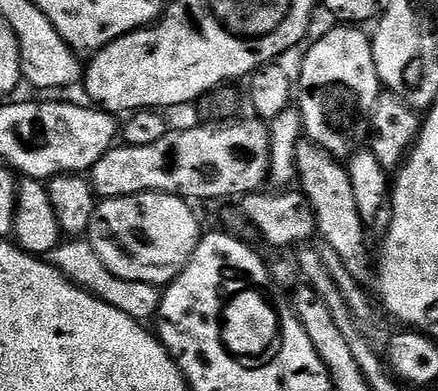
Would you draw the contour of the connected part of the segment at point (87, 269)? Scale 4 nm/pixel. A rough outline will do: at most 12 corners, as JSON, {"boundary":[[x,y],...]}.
{"boundary":[[86,238],[48,255],[60,273],[136,321],[159,313],[161,289],[116,277]]}

